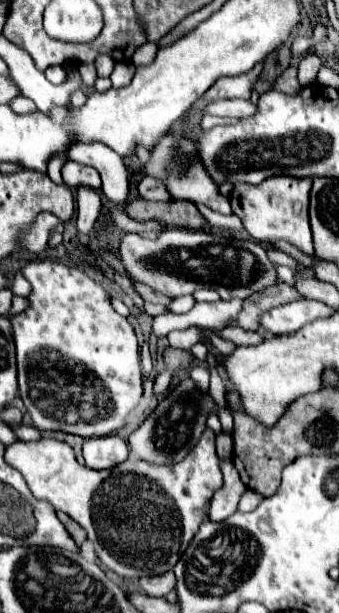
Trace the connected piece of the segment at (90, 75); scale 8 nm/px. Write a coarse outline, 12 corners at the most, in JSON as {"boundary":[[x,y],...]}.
{"boundary":[[81,63],[83,85],[91,89],[97,81],[95,65]]}

